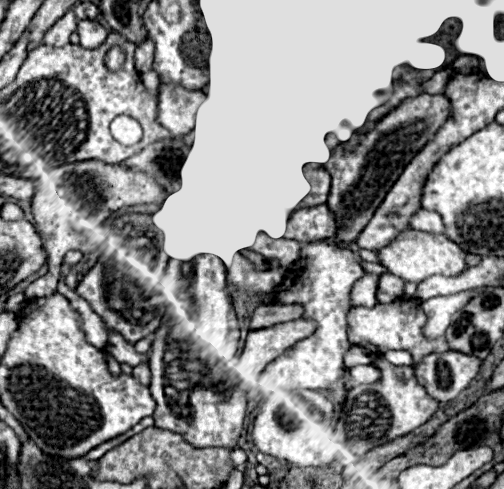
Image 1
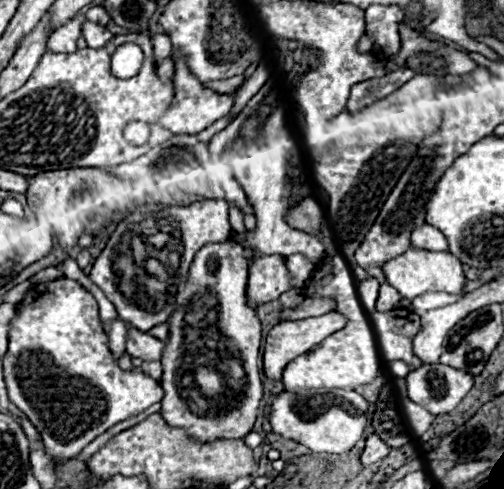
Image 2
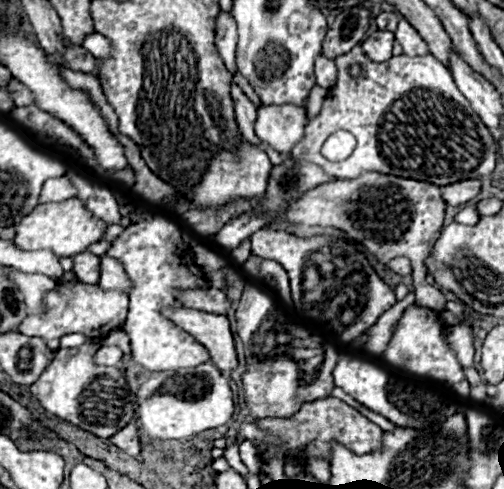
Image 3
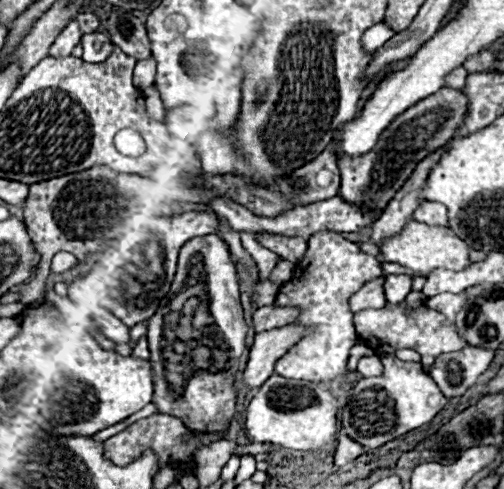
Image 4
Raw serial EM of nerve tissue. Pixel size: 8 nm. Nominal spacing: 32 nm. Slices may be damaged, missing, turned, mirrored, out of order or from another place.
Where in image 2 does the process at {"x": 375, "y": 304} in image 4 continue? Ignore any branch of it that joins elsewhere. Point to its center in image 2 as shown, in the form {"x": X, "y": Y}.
{"x": 369, "y": 290}

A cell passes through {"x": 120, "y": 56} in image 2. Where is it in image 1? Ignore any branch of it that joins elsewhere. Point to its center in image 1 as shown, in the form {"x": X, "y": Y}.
{"x": 115, "y": 59}

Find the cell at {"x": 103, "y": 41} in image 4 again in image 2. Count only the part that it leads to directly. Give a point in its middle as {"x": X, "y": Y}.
{"x": 99, "y": 38}

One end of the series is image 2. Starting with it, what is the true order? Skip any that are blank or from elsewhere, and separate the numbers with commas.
2, 1, 3, 4

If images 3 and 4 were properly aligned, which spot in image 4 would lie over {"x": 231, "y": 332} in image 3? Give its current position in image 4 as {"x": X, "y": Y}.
{"x": 252, "y": 347}

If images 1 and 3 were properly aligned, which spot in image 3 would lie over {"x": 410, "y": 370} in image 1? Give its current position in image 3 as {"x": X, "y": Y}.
{"x": 59, "y": 353}

